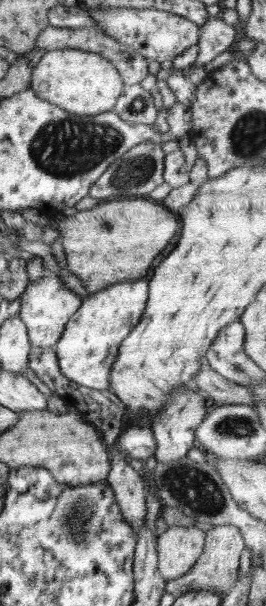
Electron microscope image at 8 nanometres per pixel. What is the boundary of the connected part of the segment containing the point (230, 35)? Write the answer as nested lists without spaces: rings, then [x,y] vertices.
[[[210,17],[206,23],[199,27],[199,31],[199,43],[197,45],[199,54],[194,65],[187,72],[184,72],[183,75],[186,79],[189,79],[190,75],[198,68],[210,63],[214,57],[227,52],[232,43],[236,42],[236,29],[220,17]]]

